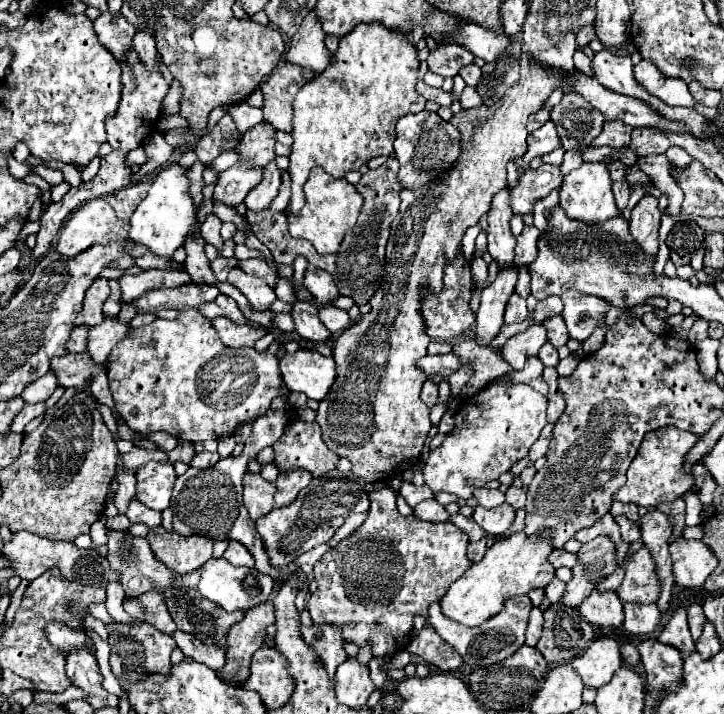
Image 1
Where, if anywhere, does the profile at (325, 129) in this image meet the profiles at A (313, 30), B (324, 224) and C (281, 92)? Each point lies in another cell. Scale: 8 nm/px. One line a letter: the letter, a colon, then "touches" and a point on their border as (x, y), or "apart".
A: touches (323, 71)
B: touches (306, 181)
C: touches (292, 107)

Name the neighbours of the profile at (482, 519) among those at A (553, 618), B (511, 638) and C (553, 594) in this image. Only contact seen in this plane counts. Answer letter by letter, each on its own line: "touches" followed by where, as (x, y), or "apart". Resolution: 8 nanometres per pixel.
A: apart
B: apart
C: apart

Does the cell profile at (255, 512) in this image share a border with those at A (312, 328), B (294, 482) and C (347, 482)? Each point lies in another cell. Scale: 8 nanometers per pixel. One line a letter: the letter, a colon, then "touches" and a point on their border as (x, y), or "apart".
A: apart
B: touches (274, 494)
C: touches (265, 513)

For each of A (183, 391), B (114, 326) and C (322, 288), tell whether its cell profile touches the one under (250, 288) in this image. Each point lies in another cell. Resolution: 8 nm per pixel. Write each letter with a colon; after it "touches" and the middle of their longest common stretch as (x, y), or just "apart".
A: apart
B: apart
C: apart

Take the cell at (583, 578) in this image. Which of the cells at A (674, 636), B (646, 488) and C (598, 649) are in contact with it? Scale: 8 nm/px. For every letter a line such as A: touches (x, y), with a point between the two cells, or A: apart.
A: apart
B: apart
C: apart

